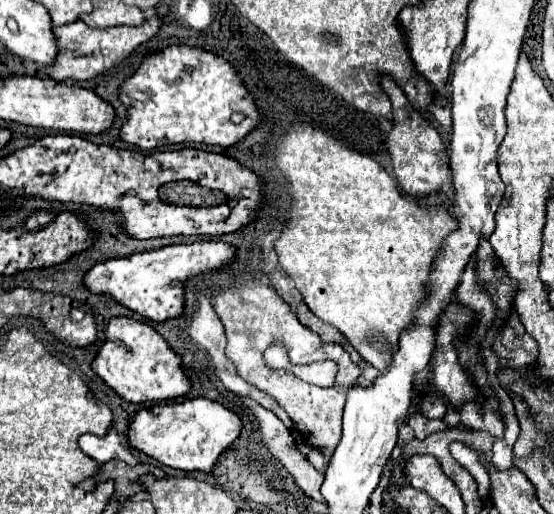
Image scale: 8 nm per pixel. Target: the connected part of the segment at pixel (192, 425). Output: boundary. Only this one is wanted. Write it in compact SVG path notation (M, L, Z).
M192 398L176 404L154 404L140 410L130 422L128 442L170 468L210 472L218 458L238 440L242 428L242 420L226 406L210 398Z

